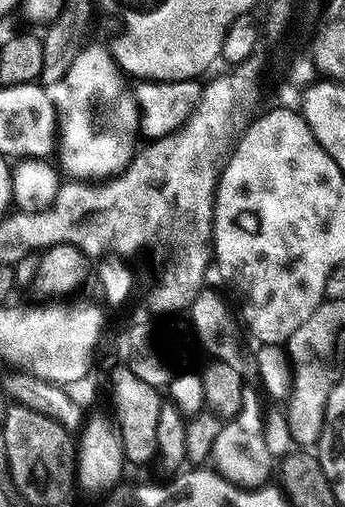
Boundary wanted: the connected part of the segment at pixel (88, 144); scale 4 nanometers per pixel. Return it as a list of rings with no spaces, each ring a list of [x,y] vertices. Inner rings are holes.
[[[99,44],[80,47],[69,70],[56,84],[50,85],[49,93],[55,105],[57,121],[58,163],[62,171],[79,182],[102,182],[126,171],[141,144],[141,101],[131,89],[132,81],[111,57],[110,51]]]

